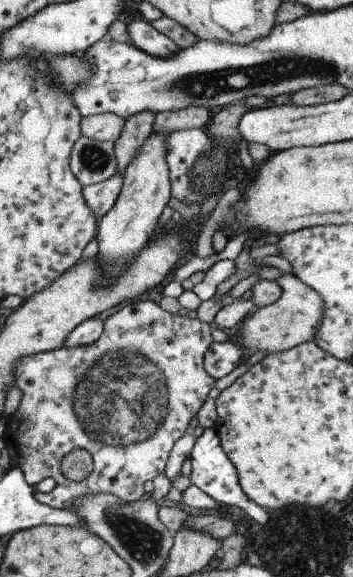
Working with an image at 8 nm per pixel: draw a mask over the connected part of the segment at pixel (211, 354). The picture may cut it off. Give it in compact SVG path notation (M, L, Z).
M226 340L223 343L213 341L203 356L203 366L209 376L219 379L239 366L243 358L243 348L235 342Z

